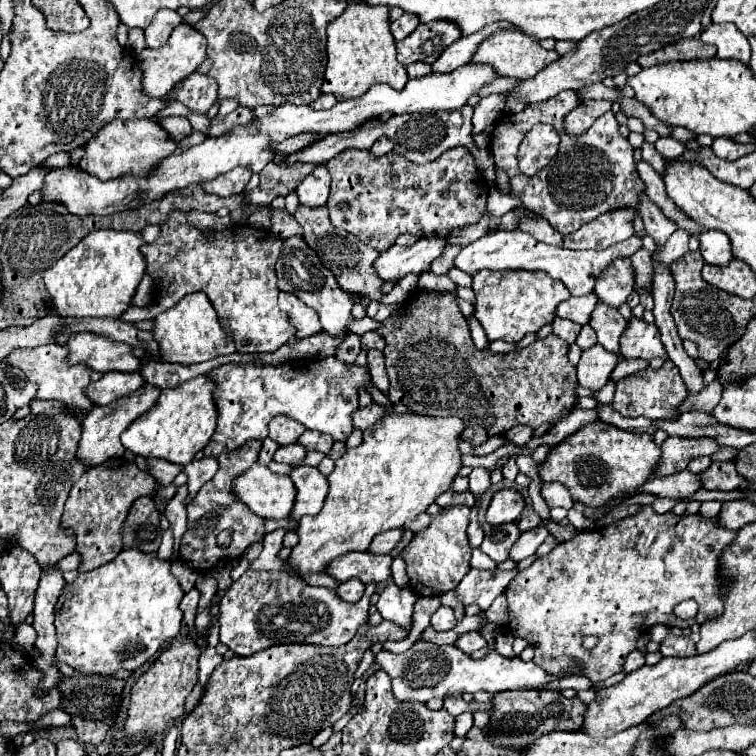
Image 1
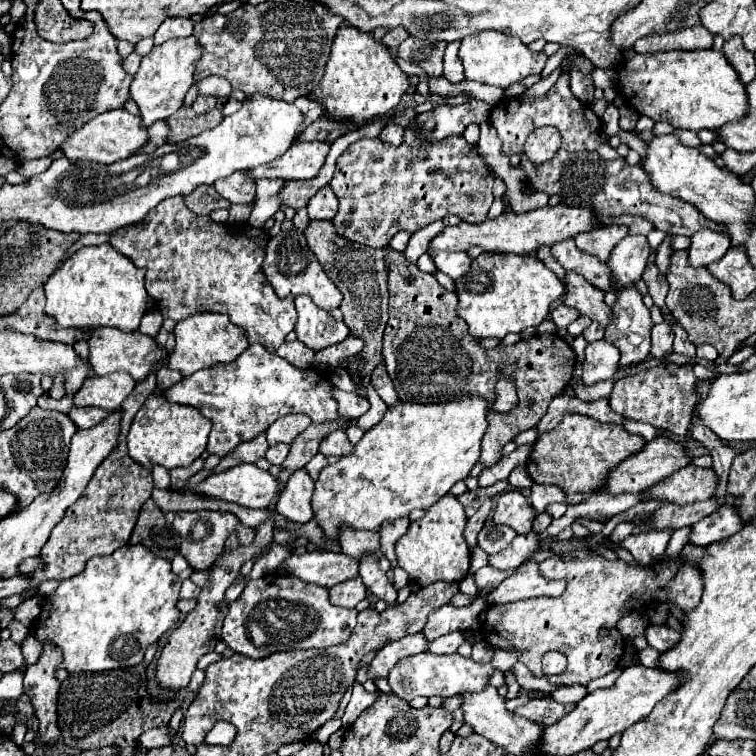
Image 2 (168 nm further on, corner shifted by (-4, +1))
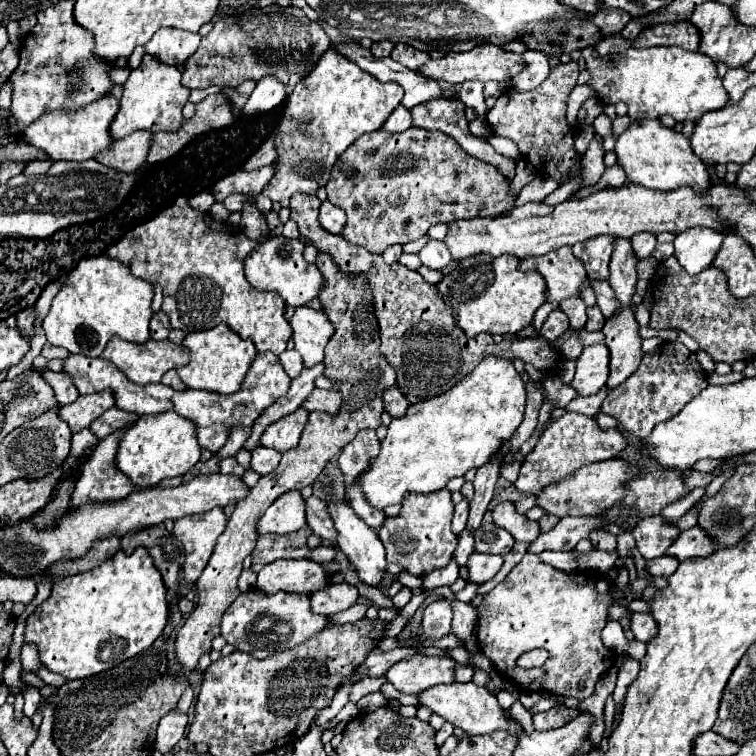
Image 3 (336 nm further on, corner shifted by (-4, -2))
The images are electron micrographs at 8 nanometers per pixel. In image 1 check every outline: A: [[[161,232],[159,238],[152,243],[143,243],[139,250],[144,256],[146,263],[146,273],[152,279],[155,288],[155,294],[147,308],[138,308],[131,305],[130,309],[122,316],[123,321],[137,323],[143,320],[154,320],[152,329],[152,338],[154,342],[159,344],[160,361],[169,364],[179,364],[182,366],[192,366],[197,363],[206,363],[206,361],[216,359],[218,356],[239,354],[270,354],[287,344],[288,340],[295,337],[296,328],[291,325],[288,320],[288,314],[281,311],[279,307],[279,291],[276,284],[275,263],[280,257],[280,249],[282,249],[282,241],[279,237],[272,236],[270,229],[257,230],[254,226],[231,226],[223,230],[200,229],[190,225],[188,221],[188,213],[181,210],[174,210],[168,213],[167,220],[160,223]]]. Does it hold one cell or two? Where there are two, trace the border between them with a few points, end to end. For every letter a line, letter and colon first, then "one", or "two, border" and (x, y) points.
A: two, border (153, 319), (186, 294), (201, 291), (210, 301), (220, 325), (232, 338), (237, 351)

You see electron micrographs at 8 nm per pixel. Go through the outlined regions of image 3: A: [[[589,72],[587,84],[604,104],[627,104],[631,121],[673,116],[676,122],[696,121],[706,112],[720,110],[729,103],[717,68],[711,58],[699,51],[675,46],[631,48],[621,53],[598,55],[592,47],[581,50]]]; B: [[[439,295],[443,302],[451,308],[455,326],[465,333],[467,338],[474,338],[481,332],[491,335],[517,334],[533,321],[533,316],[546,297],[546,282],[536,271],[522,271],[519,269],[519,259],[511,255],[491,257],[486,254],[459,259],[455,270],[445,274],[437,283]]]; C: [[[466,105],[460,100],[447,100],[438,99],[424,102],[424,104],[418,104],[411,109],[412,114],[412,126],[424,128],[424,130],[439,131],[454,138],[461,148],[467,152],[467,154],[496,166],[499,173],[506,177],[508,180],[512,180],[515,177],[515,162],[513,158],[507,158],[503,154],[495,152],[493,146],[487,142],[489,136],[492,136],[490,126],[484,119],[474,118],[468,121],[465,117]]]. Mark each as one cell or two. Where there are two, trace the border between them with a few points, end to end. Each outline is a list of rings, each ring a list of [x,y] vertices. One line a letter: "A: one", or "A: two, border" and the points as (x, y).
A: one
B: one
C: two, border (468, 121), (468, 130), (474, 135), (486, 139)

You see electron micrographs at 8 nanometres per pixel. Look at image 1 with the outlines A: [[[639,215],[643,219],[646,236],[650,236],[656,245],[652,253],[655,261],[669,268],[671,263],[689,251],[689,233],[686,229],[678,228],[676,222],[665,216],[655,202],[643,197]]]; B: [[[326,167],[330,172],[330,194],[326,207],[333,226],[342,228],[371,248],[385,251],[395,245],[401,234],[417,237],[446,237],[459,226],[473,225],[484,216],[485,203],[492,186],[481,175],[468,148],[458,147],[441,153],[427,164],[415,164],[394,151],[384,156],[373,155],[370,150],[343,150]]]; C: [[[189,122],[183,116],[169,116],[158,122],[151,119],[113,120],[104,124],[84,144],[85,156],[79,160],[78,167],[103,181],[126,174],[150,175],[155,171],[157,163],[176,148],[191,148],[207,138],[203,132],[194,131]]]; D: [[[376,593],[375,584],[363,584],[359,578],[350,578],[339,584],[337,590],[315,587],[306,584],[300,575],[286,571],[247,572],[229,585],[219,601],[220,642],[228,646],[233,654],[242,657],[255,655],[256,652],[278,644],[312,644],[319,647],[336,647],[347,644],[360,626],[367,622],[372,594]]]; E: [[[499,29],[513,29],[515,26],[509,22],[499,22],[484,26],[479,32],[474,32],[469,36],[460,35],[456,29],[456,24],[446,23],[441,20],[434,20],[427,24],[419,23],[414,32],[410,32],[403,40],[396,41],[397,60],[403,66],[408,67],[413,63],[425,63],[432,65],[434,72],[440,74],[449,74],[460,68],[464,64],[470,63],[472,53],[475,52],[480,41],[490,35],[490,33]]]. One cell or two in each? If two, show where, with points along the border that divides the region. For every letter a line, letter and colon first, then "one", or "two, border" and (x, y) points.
A: two, border (678, 228), (655, 253), (654, 257)
B: one
C: two, border (158, 122), (158, 125), (175, 142), (193, 131)
D: two, border (366, 585), (361, 597), (353, 602), (341, 599), (336, 594), (336, 591)
E: two, border (461, 36), (453, 41), (431, 64)

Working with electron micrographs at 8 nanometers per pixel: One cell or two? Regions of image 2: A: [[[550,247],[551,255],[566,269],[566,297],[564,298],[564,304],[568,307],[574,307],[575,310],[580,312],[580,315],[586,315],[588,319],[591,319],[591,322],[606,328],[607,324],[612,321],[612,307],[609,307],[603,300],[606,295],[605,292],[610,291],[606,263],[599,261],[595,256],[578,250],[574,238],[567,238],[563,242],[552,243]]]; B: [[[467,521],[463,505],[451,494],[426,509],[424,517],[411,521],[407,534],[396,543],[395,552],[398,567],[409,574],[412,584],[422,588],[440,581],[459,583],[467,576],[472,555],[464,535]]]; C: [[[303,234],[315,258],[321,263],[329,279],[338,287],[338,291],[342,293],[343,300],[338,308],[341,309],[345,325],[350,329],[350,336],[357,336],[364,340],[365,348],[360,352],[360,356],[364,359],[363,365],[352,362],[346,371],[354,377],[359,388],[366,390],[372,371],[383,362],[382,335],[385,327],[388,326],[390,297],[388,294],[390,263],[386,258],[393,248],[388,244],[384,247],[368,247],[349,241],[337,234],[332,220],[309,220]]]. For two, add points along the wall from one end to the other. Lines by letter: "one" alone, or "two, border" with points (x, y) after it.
A: two, border (566, 271), (572, 270), (577, 272), (589, 282), (605, 291)
B: one
C: one

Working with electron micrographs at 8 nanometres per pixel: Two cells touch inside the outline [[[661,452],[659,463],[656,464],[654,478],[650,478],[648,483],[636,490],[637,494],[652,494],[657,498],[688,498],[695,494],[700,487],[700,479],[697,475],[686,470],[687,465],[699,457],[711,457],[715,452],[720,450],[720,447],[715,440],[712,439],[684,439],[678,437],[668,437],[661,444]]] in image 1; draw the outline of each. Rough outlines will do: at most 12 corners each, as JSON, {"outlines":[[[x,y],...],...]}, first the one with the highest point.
{"outlines":[[[668,437],[661,444],[654,477],[686,470],[720,447],[712,439]],[[689,470],[650,478],[636,490],[657,498],[688,498],[700,487]]]}

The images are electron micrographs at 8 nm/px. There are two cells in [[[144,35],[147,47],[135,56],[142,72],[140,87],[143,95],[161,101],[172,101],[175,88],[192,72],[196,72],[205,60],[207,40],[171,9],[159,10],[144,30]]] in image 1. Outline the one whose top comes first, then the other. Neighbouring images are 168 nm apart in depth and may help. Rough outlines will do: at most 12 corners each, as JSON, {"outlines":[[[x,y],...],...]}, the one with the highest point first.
{"outlines":[[[159,10],[144,30],[147,47],[161,48],[183,23],[175,10]],[[179,24],[135,56],[143,95],[172,101],[205,60],[207,40]]]}

